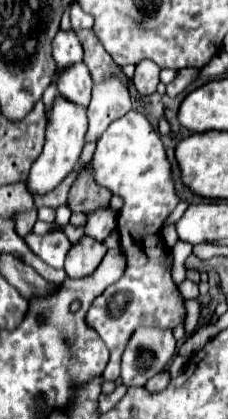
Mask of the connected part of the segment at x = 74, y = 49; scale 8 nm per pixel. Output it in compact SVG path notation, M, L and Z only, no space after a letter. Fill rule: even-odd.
M60 31L52 43L52 57L56 61L56 73L68 69L74 63L82 61L82 45L74 31Z

